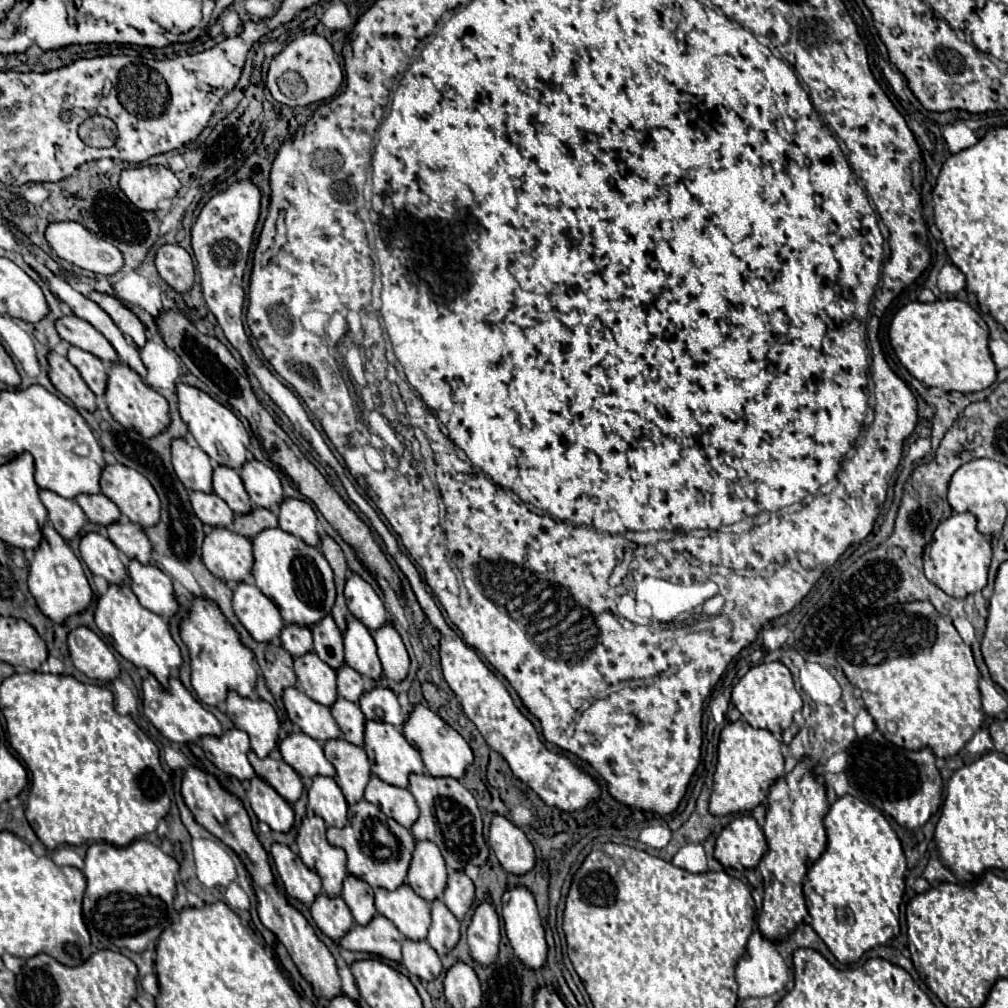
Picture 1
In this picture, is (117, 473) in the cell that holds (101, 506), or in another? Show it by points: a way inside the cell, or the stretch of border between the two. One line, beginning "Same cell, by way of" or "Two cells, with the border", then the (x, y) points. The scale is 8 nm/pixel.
Two cells, with the border (101, 491), (102, 494), (108, 496), (108, 498), (112, 500), (114, 504), (116, 504), (116, 506), (120, 509), (121, 513)

